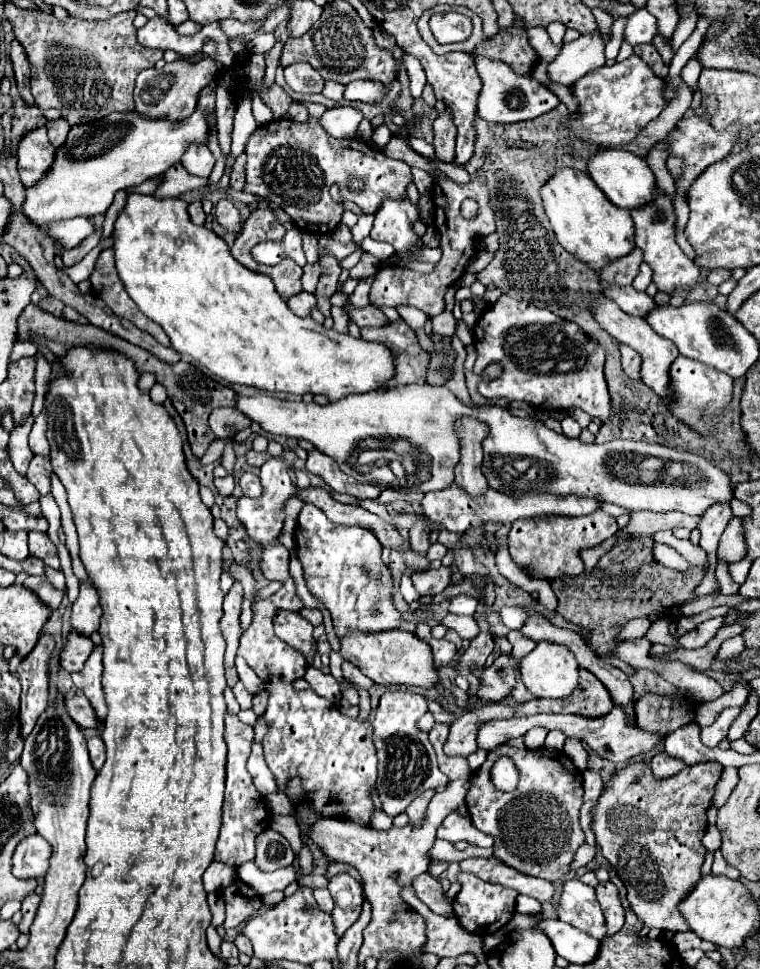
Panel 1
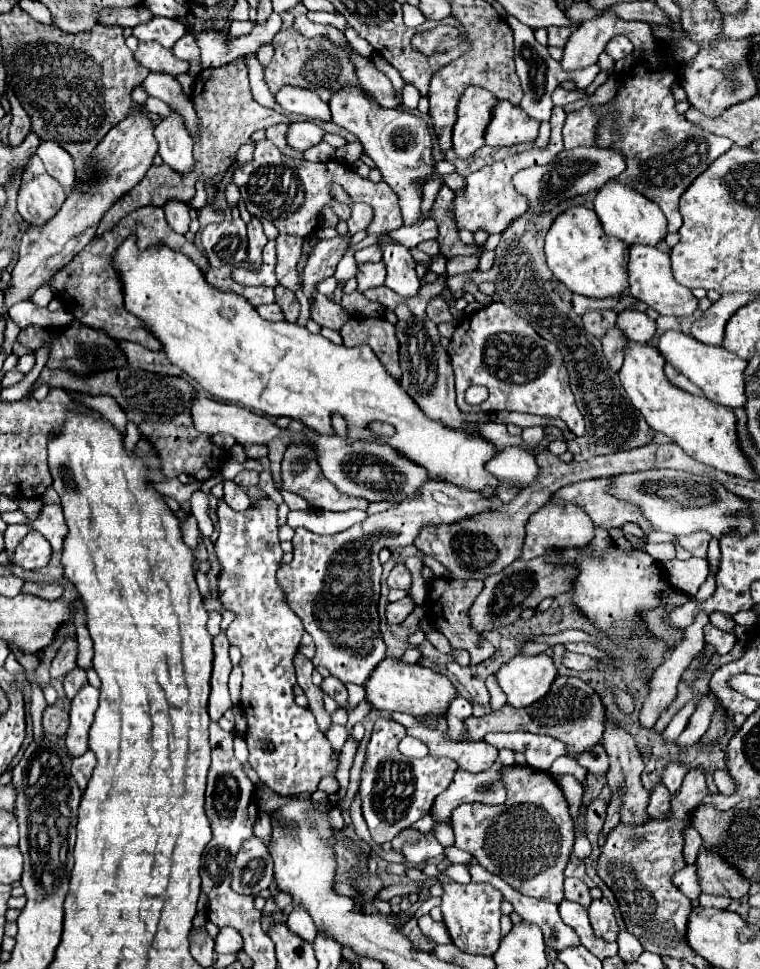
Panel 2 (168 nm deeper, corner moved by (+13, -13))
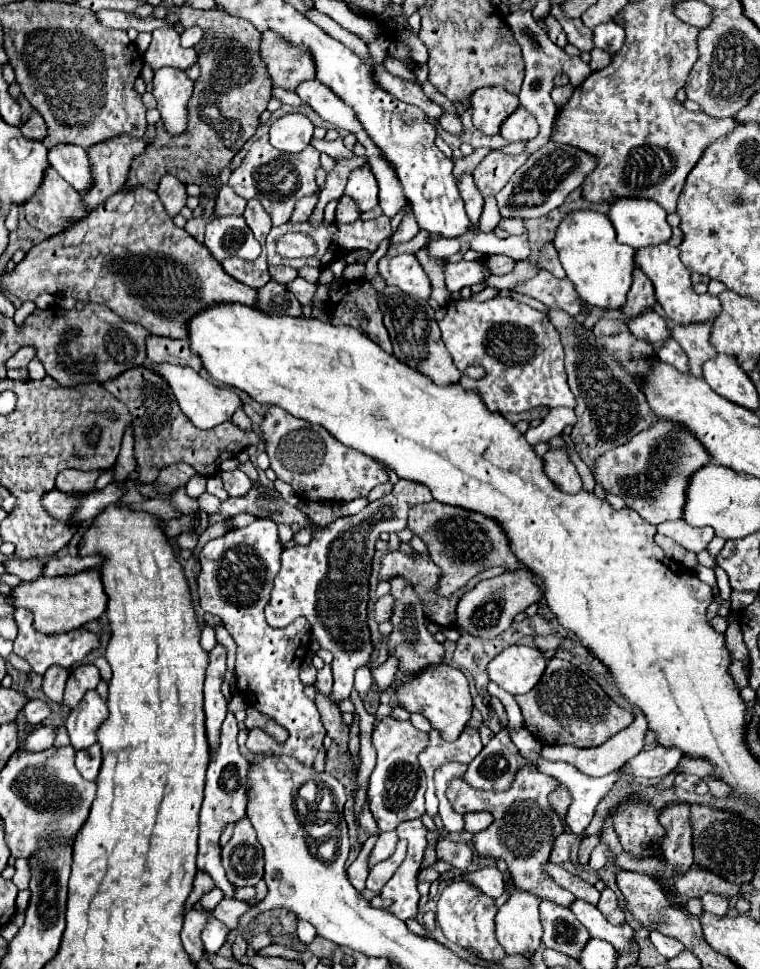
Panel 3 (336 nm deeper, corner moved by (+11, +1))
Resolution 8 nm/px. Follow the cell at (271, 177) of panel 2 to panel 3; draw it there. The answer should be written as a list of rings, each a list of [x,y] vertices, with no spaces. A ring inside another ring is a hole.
[[[261,136],[257,142],[253,142],[241,166],[231,174],[229,186],[245,200],[257,198],[265,206],[265,210],[271,214],[273,224],[279,226],[291,218],[295,204],[303,196],[311,196],[319,192],[319,186],[315,186],[317,168],[321,168],[321,162],[319,162],[319,152],[313,146],[297,154],[287,154],[287,152],[275,150],[269,144],[269,136]]]

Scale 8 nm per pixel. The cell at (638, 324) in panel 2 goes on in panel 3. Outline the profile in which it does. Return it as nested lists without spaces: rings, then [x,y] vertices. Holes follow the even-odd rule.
[[[645,310],[643,314],[635,316],[629,322],[629,330],[633,332],[635,338],[645,342],[659,342],[665,340],[665,336],[669,334],[665,320],[655,310]]]

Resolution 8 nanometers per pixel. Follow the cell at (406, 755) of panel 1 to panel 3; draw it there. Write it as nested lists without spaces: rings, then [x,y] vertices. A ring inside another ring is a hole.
[[[385,716],[373,730],[373,746],[377,750],[377,766],[369,780],[369,810],[381,832],[395,830],[401,822],[421,818],[425,814],[425,776],[419,766],[419,754],[429,746],[425,732],[413,728],[411,720],[397,720]]]

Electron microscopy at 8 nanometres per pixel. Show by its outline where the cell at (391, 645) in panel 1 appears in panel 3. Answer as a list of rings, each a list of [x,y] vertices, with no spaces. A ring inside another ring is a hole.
[[[445,662],[431,664],[421,672],[395,676],[395,682],[391,684],[391,688],[399,704],[405,706],[405,710],[423,714],[431,722],[431,726],[441,732],[445,740],[455,740],[459,732],[463,732],[463,724],[469,722],[471,706],[473,706],[471,694],[469,694],[469,682],[459,668],[453,668]]]

